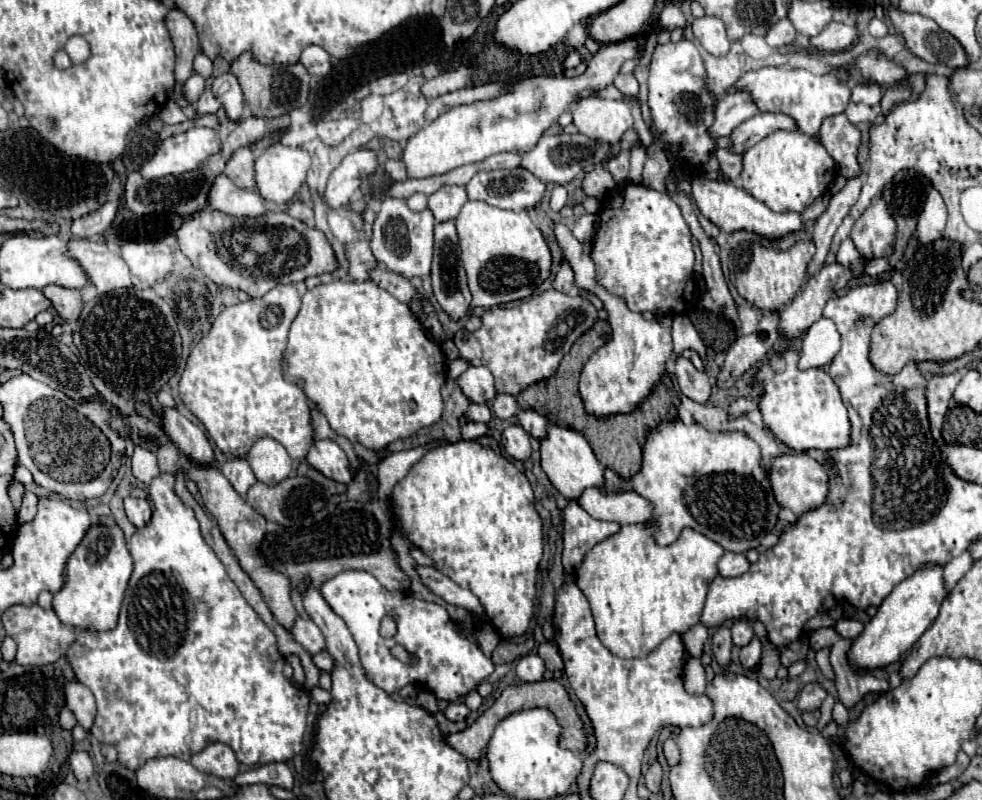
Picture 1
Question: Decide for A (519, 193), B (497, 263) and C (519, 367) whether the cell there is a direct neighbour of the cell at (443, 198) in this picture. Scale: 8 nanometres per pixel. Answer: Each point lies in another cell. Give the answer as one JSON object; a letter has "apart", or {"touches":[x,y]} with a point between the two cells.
{"A":{"touches":[466,192]},"B":{"touches":[460,210]},"C":"apart"}

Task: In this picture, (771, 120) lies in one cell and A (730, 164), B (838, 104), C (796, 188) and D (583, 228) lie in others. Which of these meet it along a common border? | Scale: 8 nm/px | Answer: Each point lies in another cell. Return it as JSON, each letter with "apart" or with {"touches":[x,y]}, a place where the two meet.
{"A":{"touches":[735,152]},"B":{"touches":[783,114]},"C":{"touches":[767,136]},"D":"apart"}

